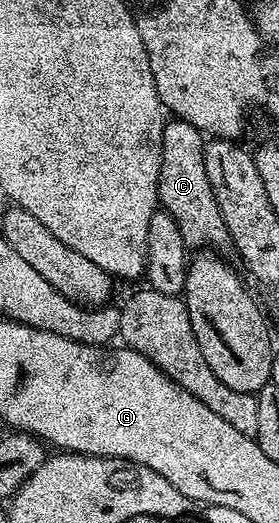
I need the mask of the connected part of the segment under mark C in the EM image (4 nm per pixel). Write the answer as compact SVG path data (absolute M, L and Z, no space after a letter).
M170 118L162 126L162 153L160 154L160 174L158 175L158 203L169 213L180 226L182 240L187 246L218 246L221 240L227 239L226 223L220 214L220 206L216 206L216 198L212 194L212 186L208 182L208 170L204 170L204 133L192 122Z

